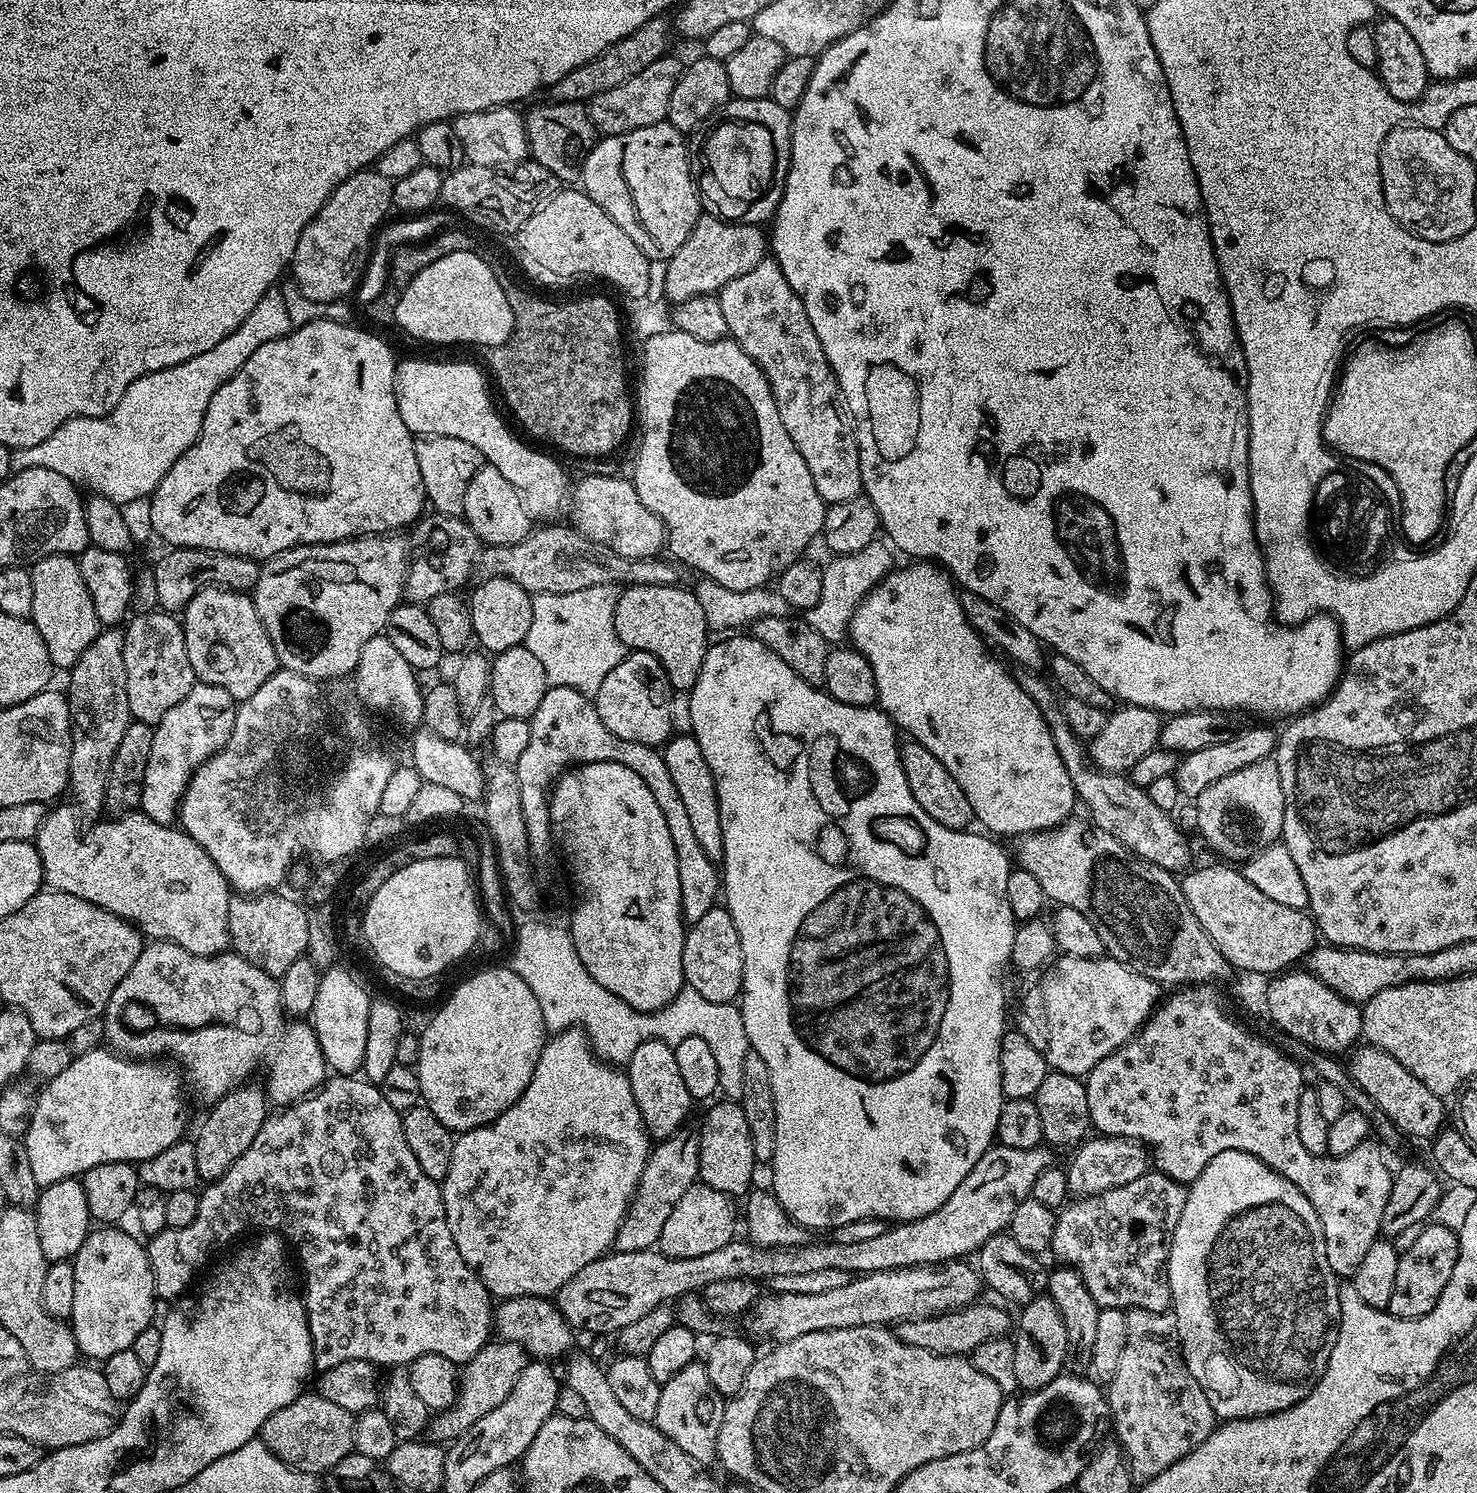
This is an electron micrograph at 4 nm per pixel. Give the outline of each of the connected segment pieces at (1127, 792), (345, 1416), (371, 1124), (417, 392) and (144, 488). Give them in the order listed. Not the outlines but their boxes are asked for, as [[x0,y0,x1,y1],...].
[[1018,670,1193,874],[262,1390,354,1474],[147,1075,494,1370],[396,360,570,522],[11,286,292,505]]

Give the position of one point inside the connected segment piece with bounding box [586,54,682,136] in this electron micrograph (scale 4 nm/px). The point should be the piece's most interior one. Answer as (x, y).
(643, 100)

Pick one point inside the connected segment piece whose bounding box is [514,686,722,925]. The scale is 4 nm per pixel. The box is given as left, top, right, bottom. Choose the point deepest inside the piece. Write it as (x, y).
(565, 731)

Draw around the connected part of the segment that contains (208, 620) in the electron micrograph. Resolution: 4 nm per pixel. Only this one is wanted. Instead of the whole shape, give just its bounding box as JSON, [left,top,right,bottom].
[182,586,280,702]

